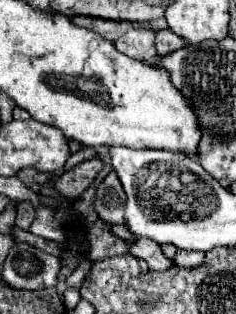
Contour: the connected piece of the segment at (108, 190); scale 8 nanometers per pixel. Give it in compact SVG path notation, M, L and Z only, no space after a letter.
M110 171L96 189L96 213L110 225L124 225L126 223L122 215L124 205L126 205L126 193L122 189L122 183L118 175Z

